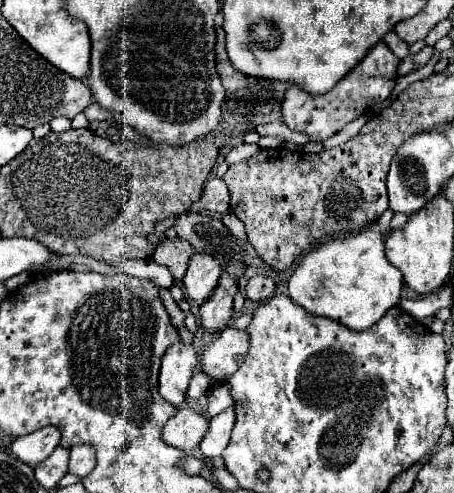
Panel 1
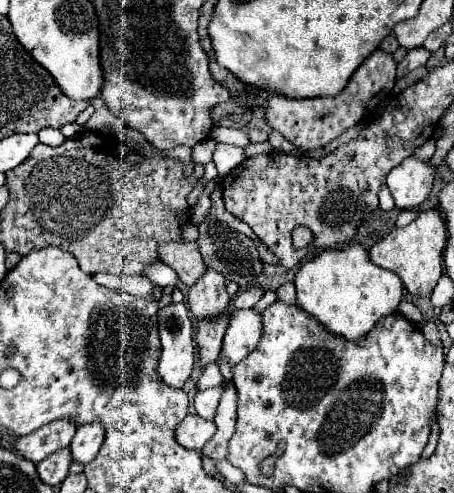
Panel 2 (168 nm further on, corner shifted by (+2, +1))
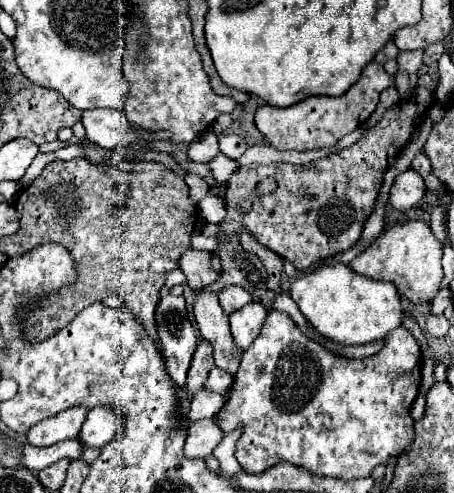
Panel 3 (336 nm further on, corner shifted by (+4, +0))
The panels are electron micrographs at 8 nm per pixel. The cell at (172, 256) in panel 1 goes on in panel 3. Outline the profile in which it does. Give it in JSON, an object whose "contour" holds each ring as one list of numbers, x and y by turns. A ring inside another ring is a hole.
{"contour":[[186,250,180,256,178,268,186,274,188,286,192,290,206,288,208,284,212,284,218,278,218,274,210,266,210,260,212,260,212,254,202,252,202,250]]}

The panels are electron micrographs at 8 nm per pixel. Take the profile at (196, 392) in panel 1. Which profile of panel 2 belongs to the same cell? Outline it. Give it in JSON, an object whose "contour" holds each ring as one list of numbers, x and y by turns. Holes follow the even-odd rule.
{"contour":[[212,363,212,365,208,365,208,367,202,371,202,375,200,375,200,379,198,379,198,389,218,387,218,385,222,385,222,381,224,381,224,377,220,375,218,365]]}

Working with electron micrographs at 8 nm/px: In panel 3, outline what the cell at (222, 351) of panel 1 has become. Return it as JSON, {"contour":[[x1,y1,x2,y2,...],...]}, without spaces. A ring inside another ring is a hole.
{"contour":[[250,302,242,310,236,310,234,314,230,314,234,344,240,350,246,350,258,338,262,326,264,326,266,314,268,314,268,310,260,302]]}

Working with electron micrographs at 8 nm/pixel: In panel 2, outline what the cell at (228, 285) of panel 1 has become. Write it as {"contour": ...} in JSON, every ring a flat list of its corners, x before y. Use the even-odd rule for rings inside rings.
{"contour":[[218,317,216,321,200,321,196,329,200,367,206,367,218,359,226,325,228,325,228,317]]}

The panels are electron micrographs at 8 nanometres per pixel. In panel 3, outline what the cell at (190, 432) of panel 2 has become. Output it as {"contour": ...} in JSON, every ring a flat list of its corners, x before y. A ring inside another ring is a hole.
{"contour":[[196,420,188,426,188,438,184,444,186,458,206,458,222,440,222,430,214,420]]}

